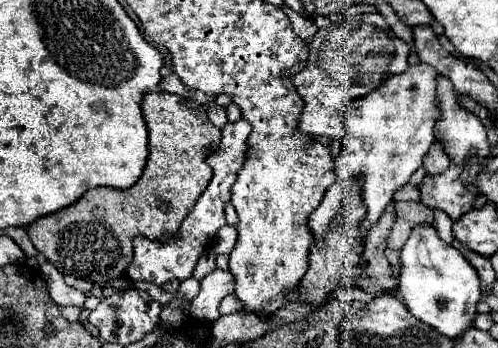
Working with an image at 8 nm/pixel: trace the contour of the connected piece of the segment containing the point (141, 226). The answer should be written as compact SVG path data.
M149 91L141 101L141 109L149 131L149 157L139 181L129 189L113 189L113 187L89 189L73 205L61 209L59 213L39 217L27 227L27 235L33 241L35 249L43 253L45 259L53 263L61 273L75 275L95 283L105 283L113 277L123 277L133 257L133 247L131 247L133 237L145 235L149 239L169 239L173 233L177 233L183 217L191 211L191 207L195 205L195 201L199 199L199 195L203 193L203 189L209 185L213 177L211 167L205 165L205 157L209 153L209 147L213 149L219 143L221 131L213 123L209 123L205 107L179 95Z

